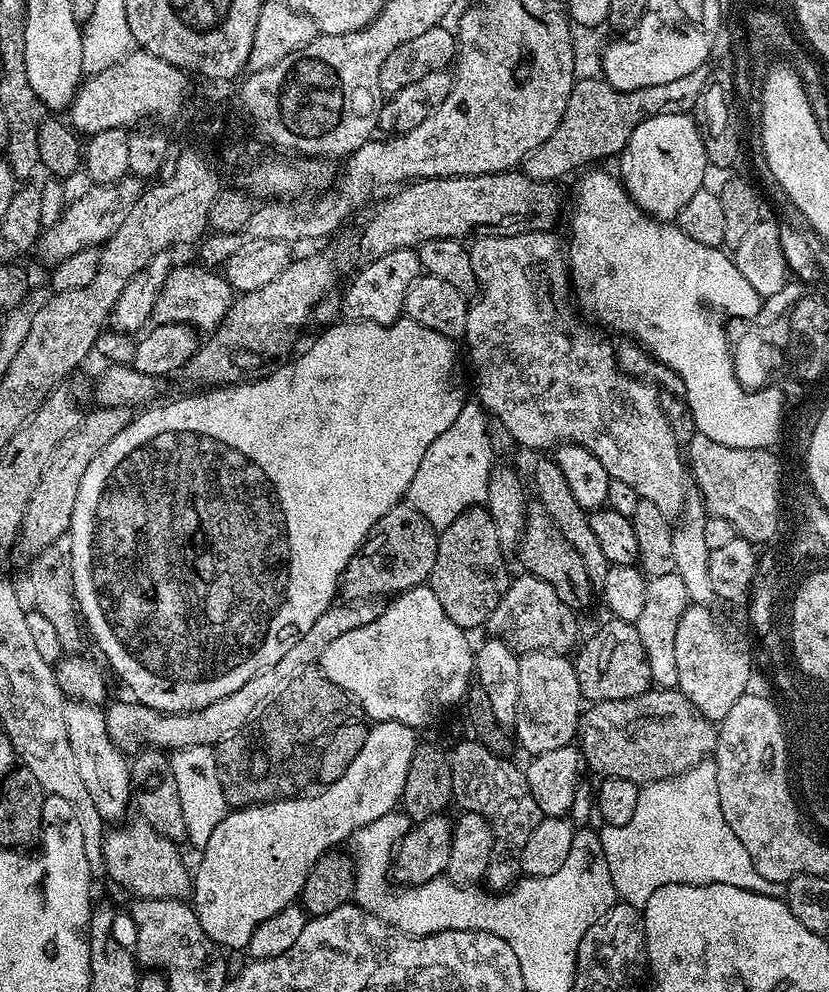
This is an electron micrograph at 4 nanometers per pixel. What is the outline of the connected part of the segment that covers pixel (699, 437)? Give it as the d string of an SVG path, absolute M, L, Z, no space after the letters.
M698 431L691 433L692 438L686 444L686 468L690 480L696 483L695 491L704 502L708 516L726 518L736 527L737 533L745 540L763 542L772 536L773 529L779 528L777 521L782 513L782 479L780 480L780 464L771 456L768 448L735 448L722 446L722 442L714 442L714 438L706 438L706 434Z

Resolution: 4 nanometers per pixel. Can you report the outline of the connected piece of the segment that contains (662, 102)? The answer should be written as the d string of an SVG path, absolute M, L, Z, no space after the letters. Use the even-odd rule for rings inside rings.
M707 67L699 68L686 74L686 78L674 78L674 82L662 82L662 86L650 86L629 92L611 88L603 78L577 79L570 90L562 122L558 122L554 134L550 134L550 138L546 138L542 146L538 146L523 160L523 172L535 180L556 182L559 181L559 176L572 171L575 173L591 162L604 162L600 160L606 159L607 156L619 157L630 134L634 134L634 126L638 126L646 118L658 114L691 113L701 103L709 87L708 71Z

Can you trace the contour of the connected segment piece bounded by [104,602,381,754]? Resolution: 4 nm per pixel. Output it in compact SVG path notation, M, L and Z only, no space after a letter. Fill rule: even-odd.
M352 602L344 607L348 608L333 606L326 609L322 618L318 618L318 622L314 622L314 626L310 626L310 630L306 630L306 634L302 634L302 638L298 638L294 646L290 646L290 651L280 661L262 670L262 674L250 678L250 682L234 690L234 694L226 694L226 698L218 698L218 702L210 702L210 706L193 712L159 712L139 702L112 705L109 703L104 712L104 721L110 738L117 748L128 754L143 748L163 750L189 748L190 746L210 748L219 746L226 738L234 738L238 730L252 723L261 710L275 701L285 684L289 684L299 672L313 667L326 650L326 646L330 646L330 642L342 638L346 630L358 630L358 626L366 626L366 622L374 622L374 618L378 618L381 611L372 602Z

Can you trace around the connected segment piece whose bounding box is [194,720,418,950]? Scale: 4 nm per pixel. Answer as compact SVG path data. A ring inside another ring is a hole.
M382 720L373 723L366 734L362 750L358 750L354 762L346 766L346 774L338 782L321 787L317 796L301 795L299 798L274 800L266 804L253 804L251 808L229 811L214 826L214 834L202 845L200 865L194 868L194 907L202 930L221 949L247 949L254 930L266 918L278 914L287 904L299 897L308 872L325 852L340 846L362 826L397 811L404 795L406 773L410 770L410 758L418 743L417 729L402 722Z

